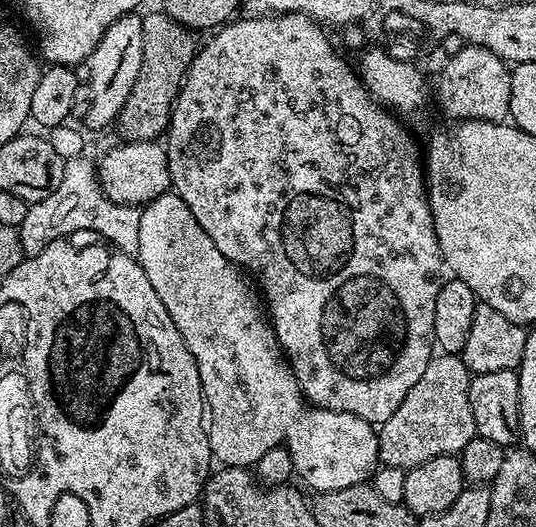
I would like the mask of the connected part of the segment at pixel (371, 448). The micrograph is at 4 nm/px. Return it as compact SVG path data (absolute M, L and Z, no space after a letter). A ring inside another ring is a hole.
M165 193L154 197L149 203L143 204L140 220L138 221L138 253L136 258L140 260L146 277L150 277L150 285L154 285L154 293L158 293L158 298L161 299L162 305L166 305L166 313L170 313L170 321L174 321L178 333L182 333L182 341L186 341L186 345L198 365L200 384L204 390L206 404L208 440L210 441L212 458L217 464L248 469L260 460L262 453L283 445L288 448L290 457L294 461L296 466L295 474L297 476L301 475L313 487L313 492L316 493L337 491L338 489L346 489L350 485L358 485L365 482L377 470L380 463L380 450L378 449L380 437L377 428L354 413L331 411L325 407L309 405L306 402L296 380L296 375L292 372L292 366L288 363L287 354L281 349L276 331L272 327L265 308L262 306L262 299L257 288L249 282L241 268L226 257L222 257L222 253L218 253L218 245L214 245L214 241L210 241L210 237L206 237L206 229L202 229L202 225L198 225L198 221L194 221L194 213L190 213L190 209L186 209L186 201L182 201L182 197L178 197L175 193Z

